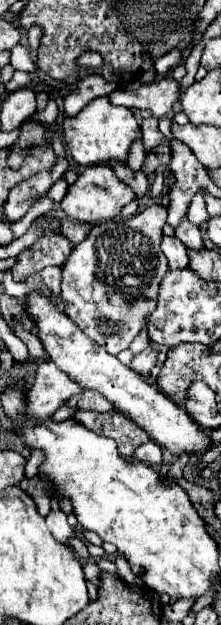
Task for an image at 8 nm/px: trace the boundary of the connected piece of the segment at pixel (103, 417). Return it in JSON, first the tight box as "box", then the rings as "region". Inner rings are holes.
{"box":[74,410,150,460],"region":[[[78,410],[74,414],[74,418],[80,424],[94,430],[96,434],[114,438],[114,442],[118,444],[118,450],[120,450],[120,458],[132,460],[134,450],[140,444],[150,440],[144,430],[140,430],[134,422],[130,422],[128,418],[124,418],[116,410],[110,410],[110,412],[84,412],[84,410]]]}

